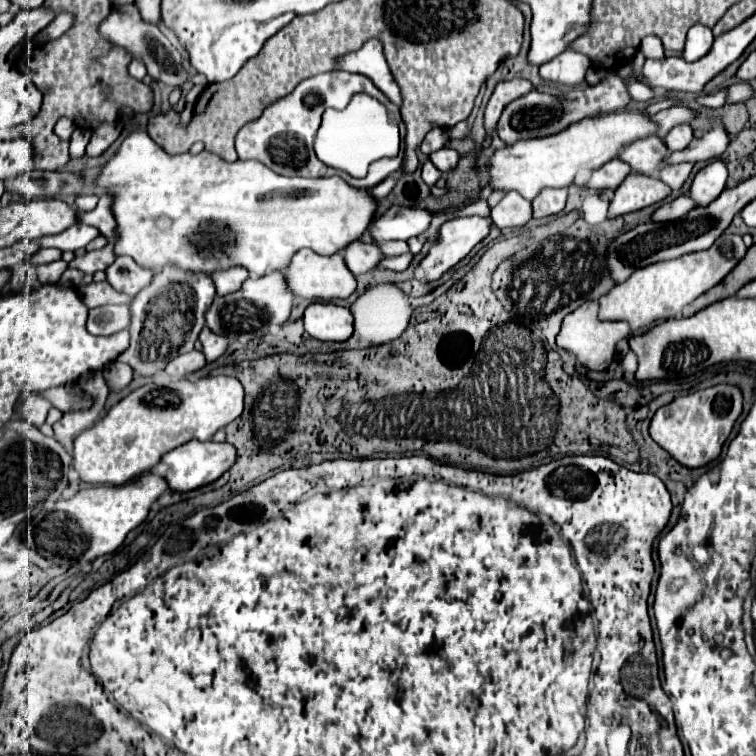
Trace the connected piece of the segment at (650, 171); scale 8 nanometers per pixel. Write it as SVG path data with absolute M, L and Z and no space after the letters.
M645 136L625 146L617 158L625 160L625 164L631 166L633 174L655 176L657 170L663 166L665 154L667 154L667 148L663 140L659 140L657 136Z

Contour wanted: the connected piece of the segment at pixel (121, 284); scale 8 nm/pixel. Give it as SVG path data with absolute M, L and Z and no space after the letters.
M119 256L105 270L105 274L107 274L107 282L117 292L123 292L123 294L129 294L129 296L135 296L137 292L141 292L141 288L145 288L151 282L151 278L153 278L153 272L151 270L141 268L129 256Z

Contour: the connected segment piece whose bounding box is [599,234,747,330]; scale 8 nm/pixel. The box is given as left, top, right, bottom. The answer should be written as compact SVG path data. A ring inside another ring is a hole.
M723 234L709 250L685 254L675 260L657 262L645 268L639 268L629 276L629 280L617 284L609 294L601 298L601 320L625 320L631 324L631 330L641 330L651 326L657 320L669 320L681 314L681 310L717 286L745 256L747 248L737 234Z

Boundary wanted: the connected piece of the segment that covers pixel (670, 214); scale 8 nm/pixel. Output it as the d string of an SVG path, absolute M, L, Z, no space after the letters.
M679 196L671 202L665 202L655 214L653 220L655 222L671 222L671 220L679 220L681 216L685 216L685 212L691 212L693 208L697 208L697 204L693 204L693 198L689 196Z

